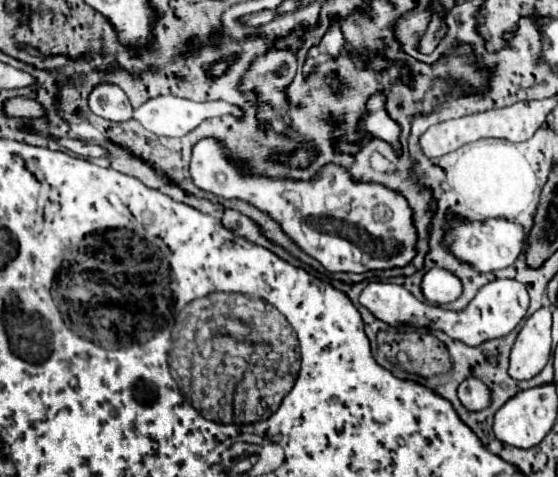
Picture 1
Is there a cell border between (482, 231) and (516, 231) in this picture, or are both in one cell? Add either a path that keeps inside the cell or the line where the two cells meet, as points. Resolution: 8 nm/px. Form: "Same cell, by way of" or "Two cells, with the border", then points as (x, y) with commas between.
Same cell, by way of (499, 235)

